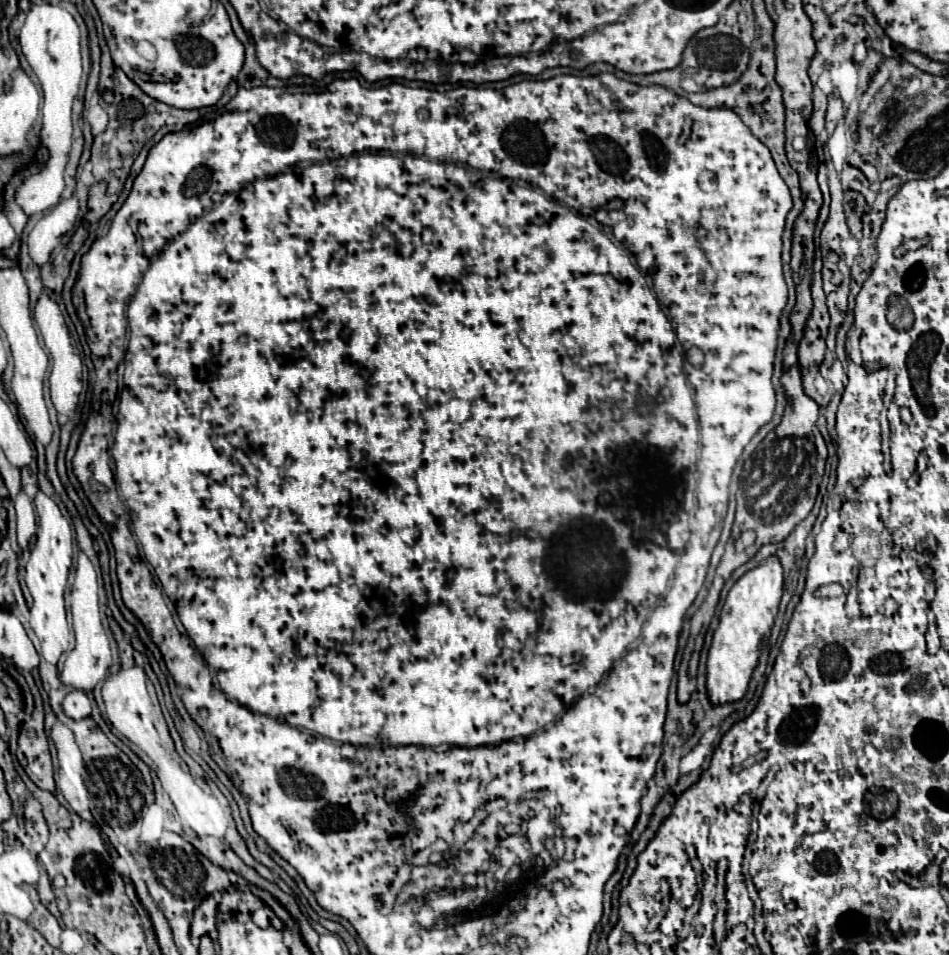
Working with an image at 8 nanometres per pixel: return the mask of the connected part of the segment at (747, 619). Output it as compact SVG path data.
M767 558L765 564L741 576L723 604L719 626L713 632L713 642L707 658L707 698L713 706L737 702L747 694L751 674L761 654L761 642L769 636L783 594L783 568L777 558Z

